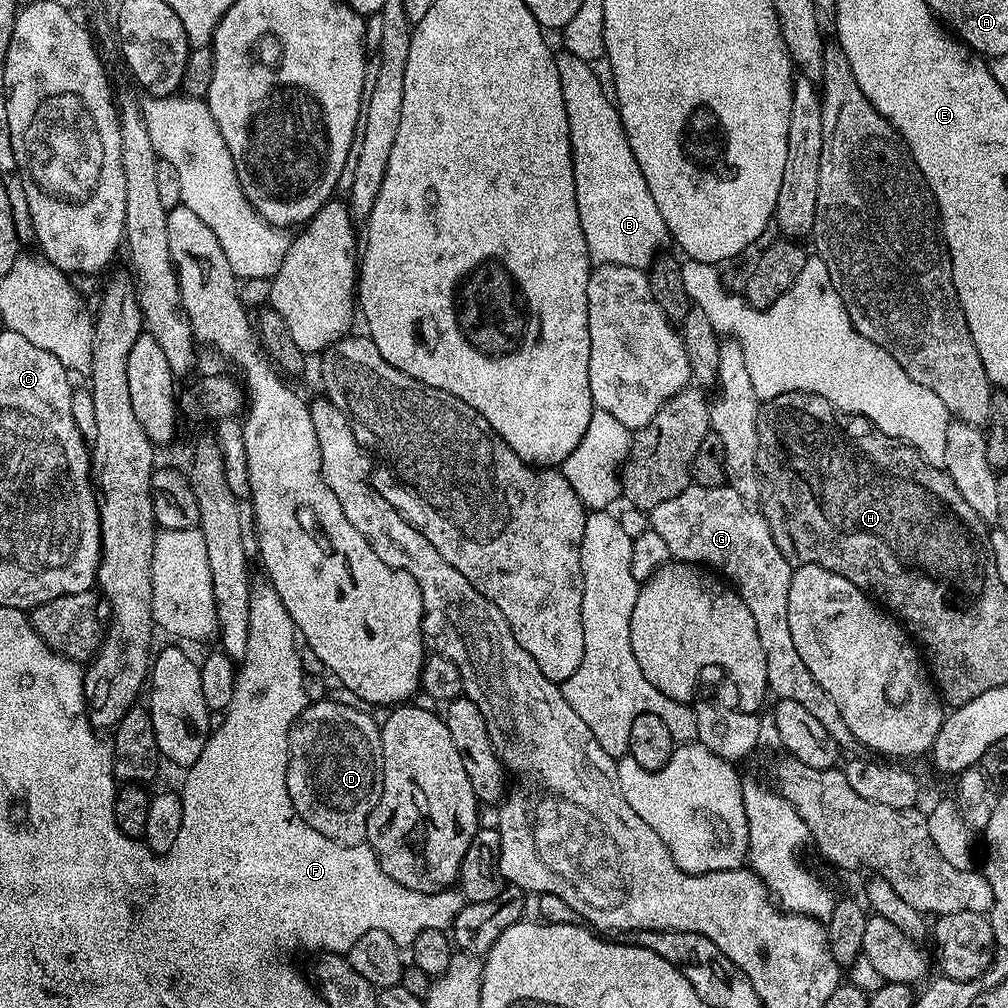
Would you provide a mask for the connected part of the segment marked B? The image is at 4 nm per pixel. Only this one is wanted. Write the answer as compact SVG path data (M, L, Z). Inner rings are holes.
M561 51L556 56L556 65L570 126L574 190L588 259L596 266L617 264L647 269L670 237L662 214L658 214L654 194L650 194L650 186L646 186L642 170L638 170L634 150L620 121L620 109L606 88L604 93L589 61Z

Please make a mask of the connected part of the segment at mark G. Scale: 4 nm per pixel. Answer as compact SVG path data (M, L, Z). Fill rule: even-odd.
M692 484L686 490L682 490L682 494L678 494L674 498L666 498L666 502L658 502L658 506L651 508L650 526L666 542L666 547L670 550L673 561L707 566L713 573L719 574L723 577L723 579L731 585L734 591L740 595L742 602L746 602L746 610L750 610L750 614L754 614L754 627L758 630L758 639L762 642L762 651L766 657L766 678L768 679L769 693L771 693L777 701L790 699L791 701L798 702L804 709L807 709L807 712L811 713L811 717L813 717L815 721L819 721L820 725L823 725L823 729L830 734L834 742L838 744L841 749L846 750L846 748L850 746L853 747L854 741L852 735L846 726L846 722L842 718L842 714L838 710L838 706L834 706L834 698L830 698L826 694L826 690L822 690L822 686L818 686L818 682L814 682L814 674L810 674L810 670L806 670L806 662L802 662L798 650L794 647L794 638L790 635L790 614L788 613L788 591L790 590L790 578L794 571L794 564L793 561L788 559L785 552L778 550L778 546L770 534L770 526L766 523L764 517L760 515L759 511L757 511L753 505L746 503L742 498L742 494L738 494L738 490L734 490L727 486L721 486L719 488L703 488L697 484Z

